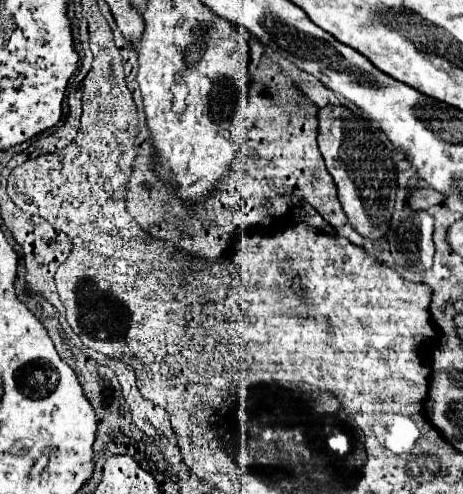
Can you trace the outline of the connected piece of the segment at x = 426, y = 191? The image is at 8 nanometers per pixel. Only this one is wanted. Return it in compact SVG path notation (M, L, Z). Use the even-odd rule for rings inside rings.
M420 188L416 192L412 192L408 196L408 204L414 208L414 210L428 210L430 206L436 206L436 204L442 204L446 200L444 194L432 190L432 188Z

